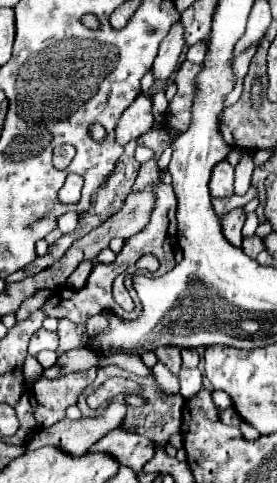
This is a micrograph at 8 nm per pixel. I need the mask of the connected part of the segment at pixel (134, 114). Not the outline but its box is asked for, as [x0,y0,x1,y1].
[116,96,154,144]

